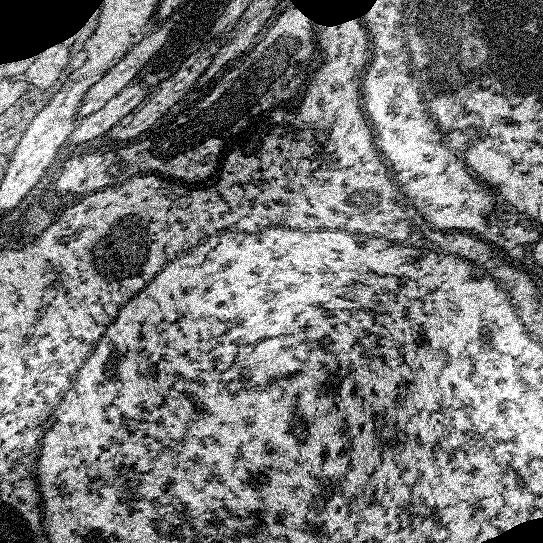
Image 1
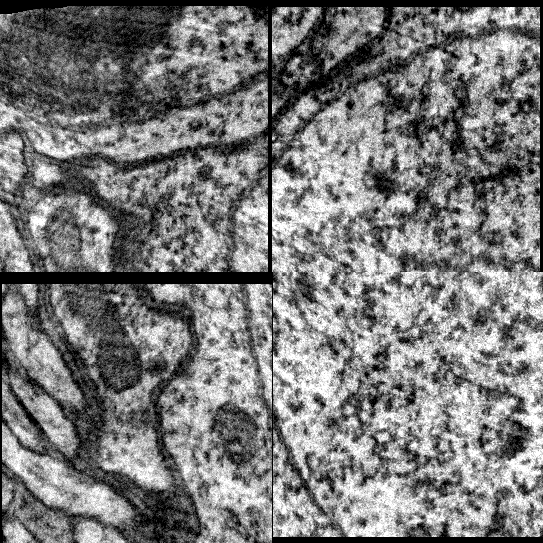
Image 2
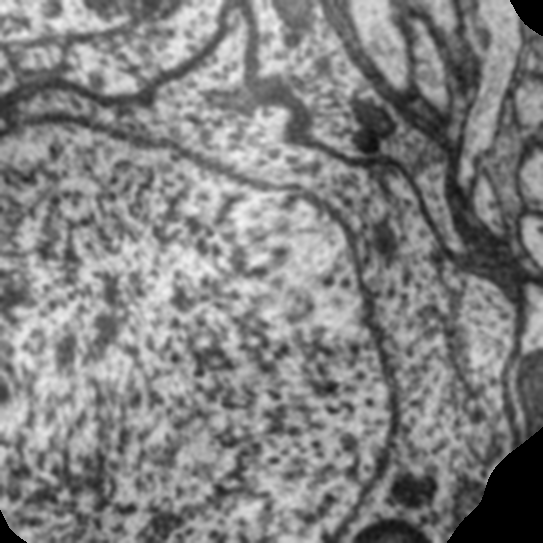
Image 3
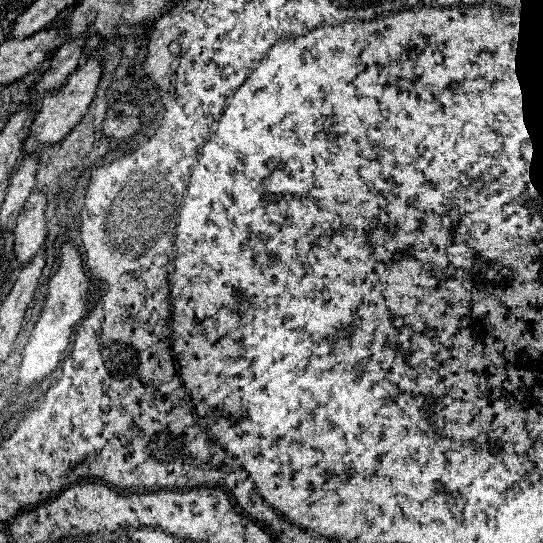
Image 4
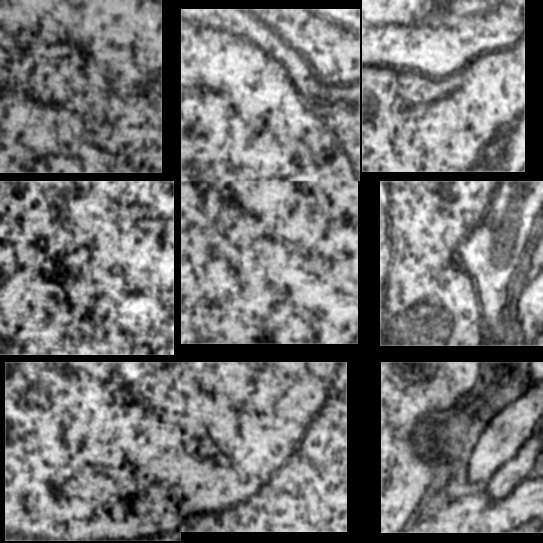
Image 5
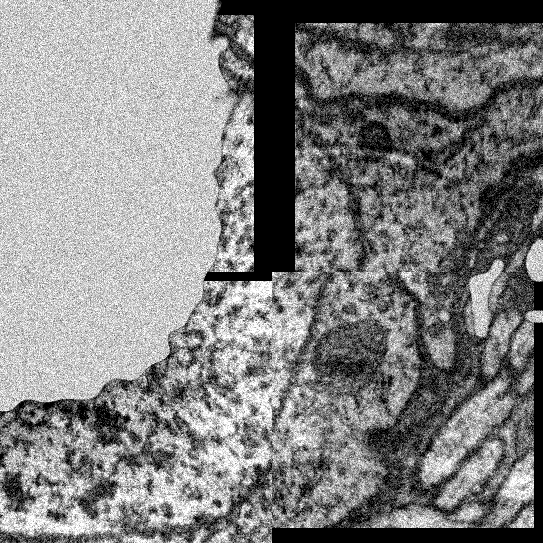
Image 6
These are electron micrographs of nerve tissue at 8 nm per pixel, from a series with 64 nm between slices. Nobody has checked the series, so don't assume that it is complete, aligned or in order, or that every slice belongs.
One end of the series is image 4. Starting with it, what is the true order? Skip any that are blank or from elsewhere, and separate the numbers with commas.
4, 5, 6, 1, 2, 3

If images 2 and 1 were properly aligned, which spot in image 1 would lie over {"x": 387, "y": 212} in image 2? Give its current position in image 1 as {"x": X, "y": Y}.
{"x": 404, "y": 342}

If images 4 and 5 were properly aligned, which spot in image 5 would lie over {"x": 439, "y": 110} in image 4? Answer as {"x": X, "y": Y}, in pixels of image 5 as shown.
{"x": 107, "y": 441}

